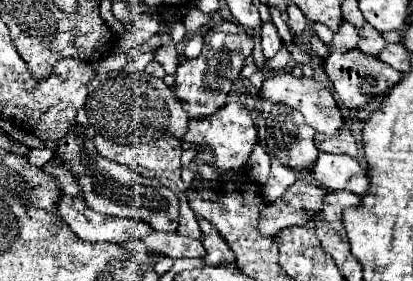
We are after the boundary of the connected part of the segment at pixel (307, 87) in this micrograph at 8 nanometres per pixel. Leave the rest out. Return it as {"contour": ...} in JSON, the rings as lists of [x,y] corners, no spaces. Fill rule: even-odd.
{"contour":[[[275,72],[273,76],[265,78],[263,82],[263,90],[259,92],[259,96],[249,96],[249,94],[243,94],[239,96],[239,102],[243,102],[247,108],[253,110],[253,106],[257,104],[263,104],[263,102],[269,102],[269,104],[285,104],[293,110],[299,110],[303,116],[305,116],[305,122],[321,132],[321,134],[327,134],[327,136],[337,136],[339,130],[343,128],[343,118],[341,118],[341,112],[337,108],[337,102],[333,98],[333,94],[321,84],[317,82],[315,78],[295,78],[293,74],[289,72]]]}

